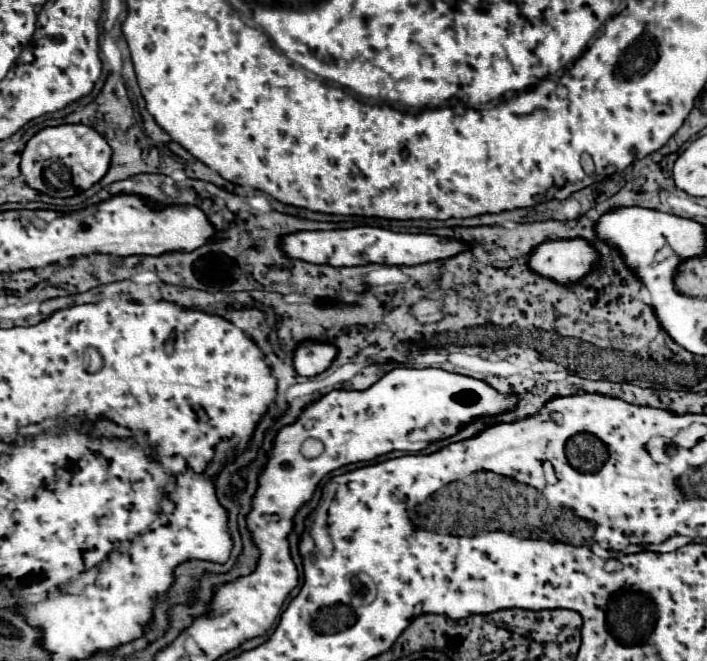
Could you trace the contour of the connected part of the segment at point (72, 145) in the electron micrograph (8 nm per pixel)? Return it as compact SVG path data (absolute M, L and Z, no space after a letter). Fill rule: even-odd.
M58 125L58 127L46 127L46 129L38 131L26 143L26 151L22 151L20 171L32 189L42 191L52 197L66 197L68 185L74 185L74 187L86 191L94 183L98 183L106 175L106 171L110 167L110 159L112 159L112 147L92 127ZM66 173L68 173L68 179L66 179Z

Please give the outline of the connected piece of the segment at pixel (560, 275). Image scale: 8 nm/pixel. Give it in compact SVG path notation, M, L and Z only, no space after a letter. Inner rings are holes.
M556 239L540 243L528 259L528 267L536 275L548 275L556 283L578 283L596 267L596 249L586 239Z

